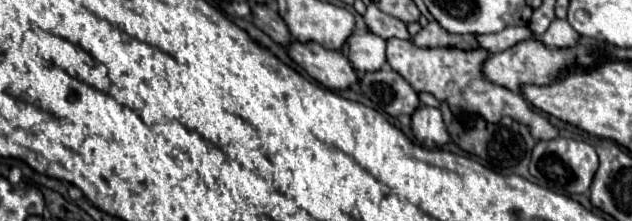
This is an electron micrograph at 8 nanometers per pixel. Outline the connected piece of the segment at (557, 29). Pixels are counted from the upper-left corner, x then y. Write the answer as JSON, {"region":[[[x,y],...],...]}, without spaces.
{"region":[[[553,20],[543,36],[535,36],[549,48],[569,48],[579,42],[579,34],[569,26],[567,20]]]}

